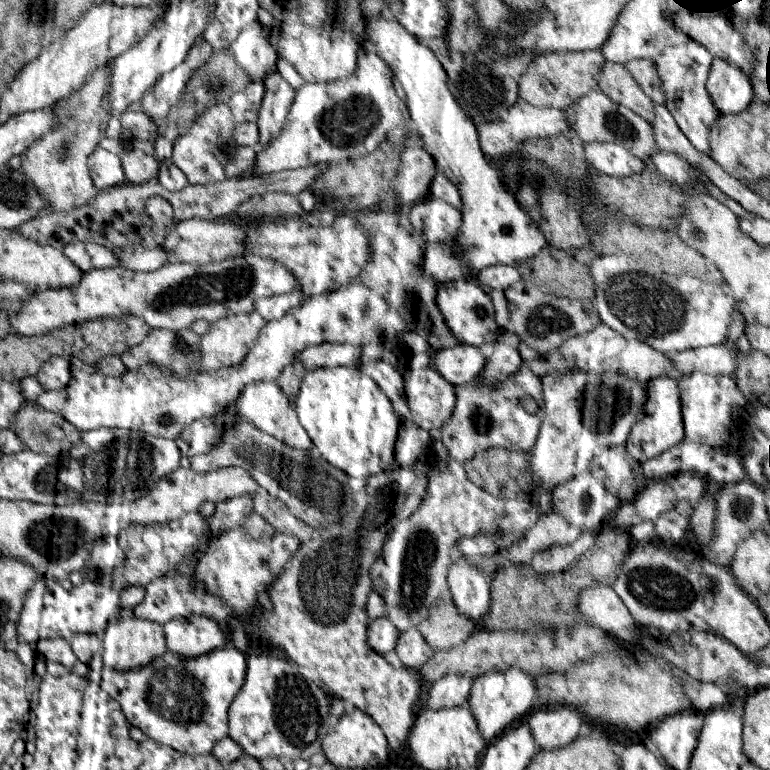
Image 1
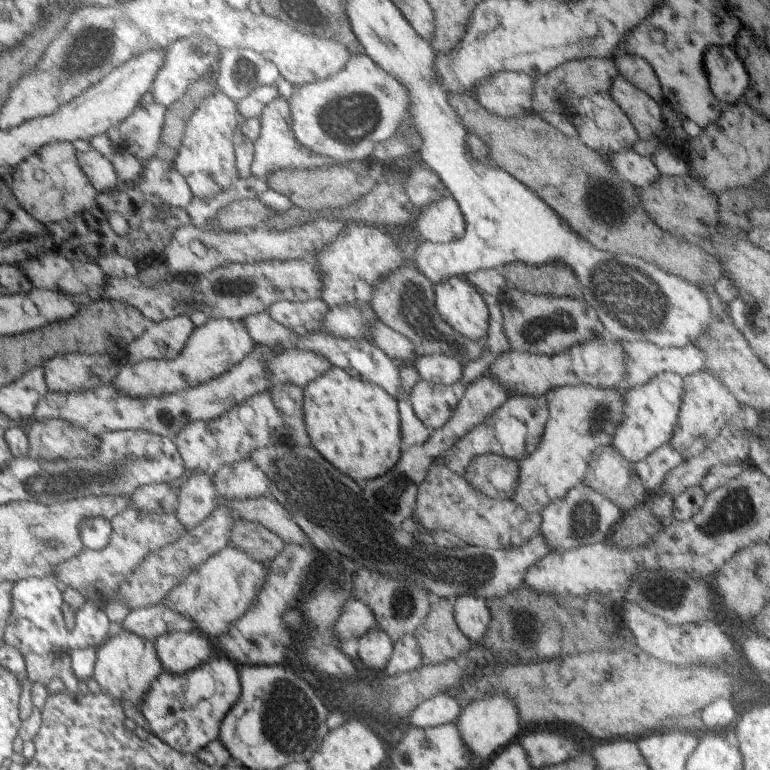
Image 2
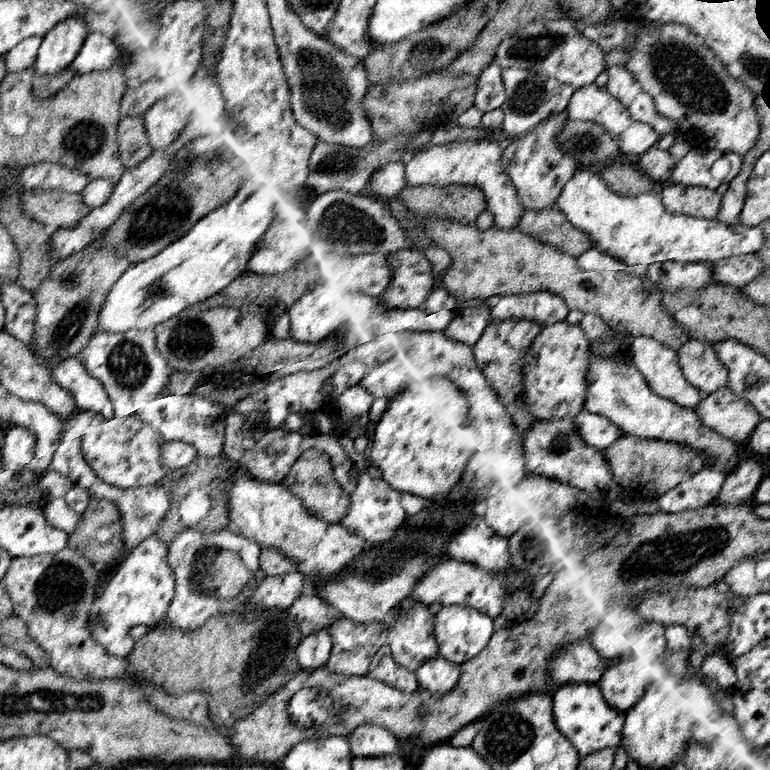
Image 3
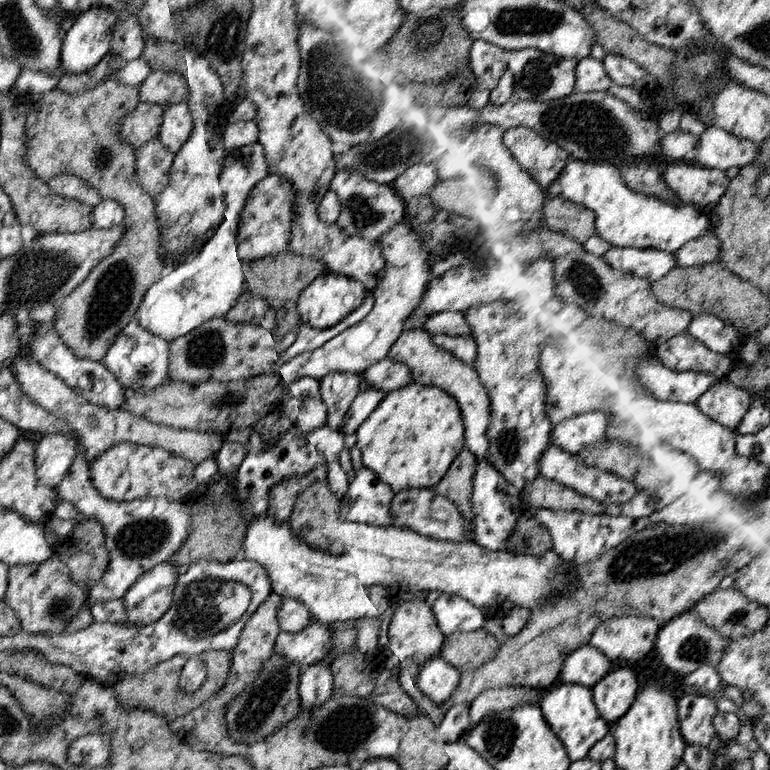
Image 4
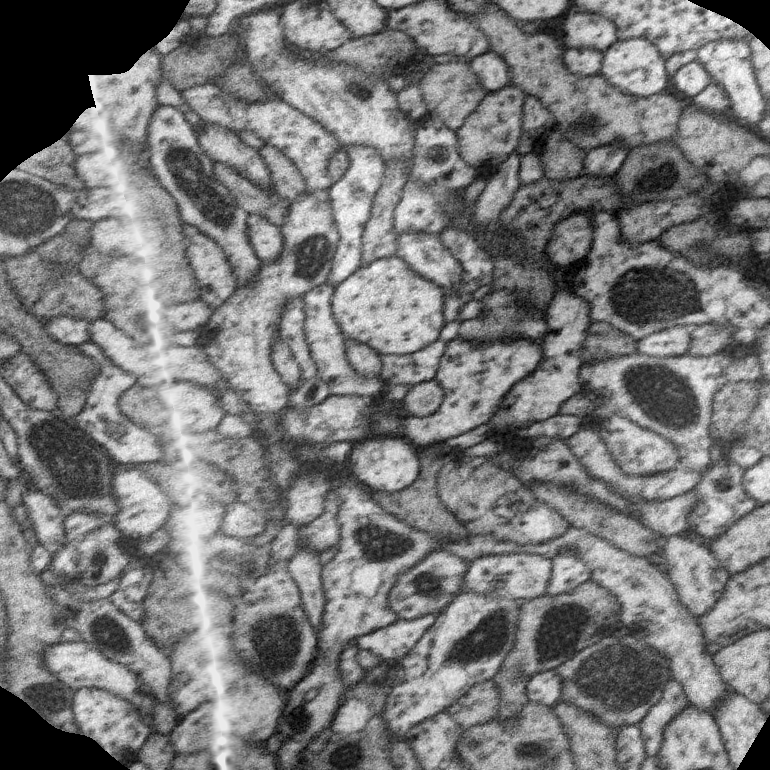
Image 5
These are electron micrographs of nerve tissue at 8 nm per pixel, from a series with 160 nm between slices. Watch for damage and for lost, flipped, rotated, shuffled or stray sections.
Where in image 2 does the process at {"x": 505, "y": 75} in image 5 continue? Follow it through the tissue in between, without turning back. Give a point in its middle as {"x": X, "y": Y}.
{"x": 373, "y": 649}

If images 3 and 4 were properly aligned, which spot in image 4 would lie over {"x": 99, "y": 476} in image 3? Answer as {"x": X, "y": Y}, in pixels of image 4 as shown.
{"x": 96, "y": 496}

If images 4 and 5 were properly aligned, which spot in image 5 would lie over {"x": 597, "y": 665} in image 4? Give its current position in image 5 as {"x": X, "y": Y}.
{"x": 351, "y": 21}

